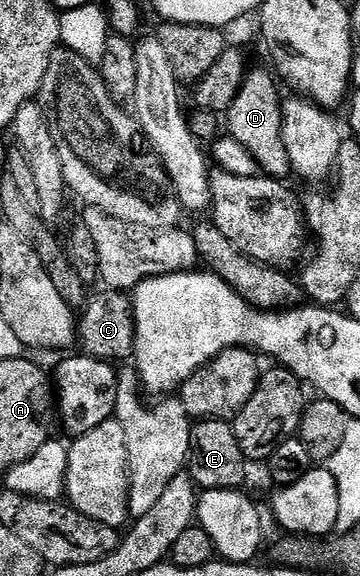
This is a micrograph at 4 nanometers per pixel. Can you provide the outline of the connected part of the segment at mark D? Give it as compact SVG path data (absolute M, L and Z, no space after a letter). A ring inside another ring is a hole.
M250 68L246 72L238 94L235 95L234 102L227 112L229 118L227 133L239 143L243 143L243 147L247 147L248 153L253 156L258 170L264 176L285 179L290 176L291 170L281 130L283 96L281 97L277 91L278 78L268 68L266 69Z

